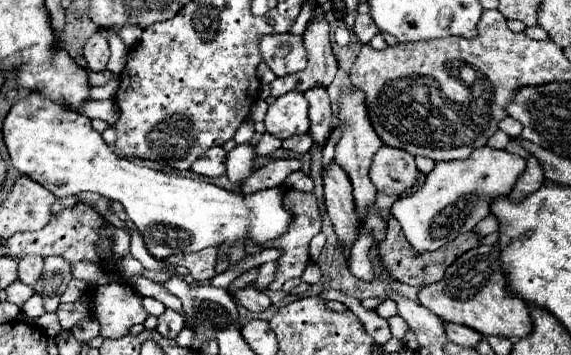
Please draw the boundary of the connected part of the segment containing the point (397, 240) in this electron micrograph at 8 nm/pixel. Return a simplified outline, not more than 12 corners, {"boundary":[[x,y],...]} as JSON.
{"boundary":[[388,216],[378,246],[386,272],[408,286],[442,280],[446,268],[480,244],[474,232],[418,252]]}

